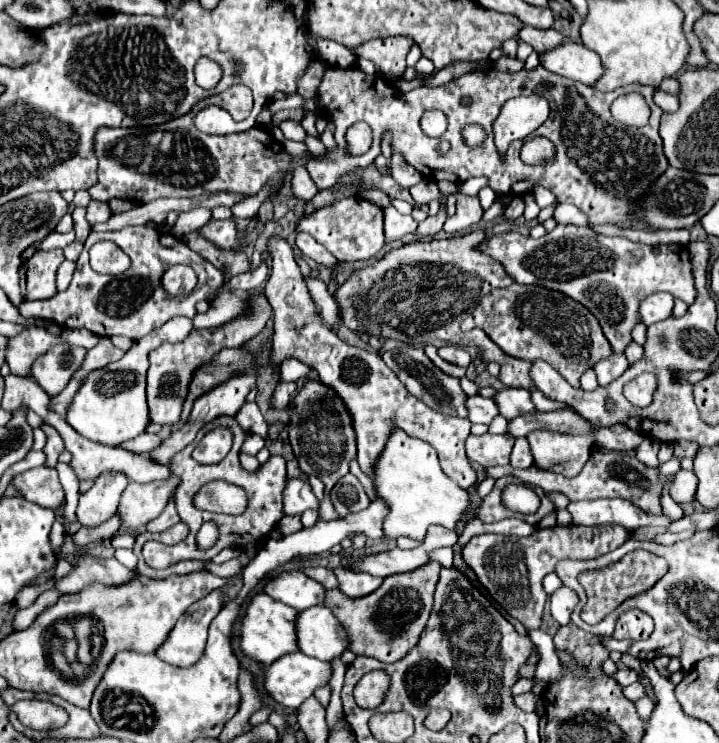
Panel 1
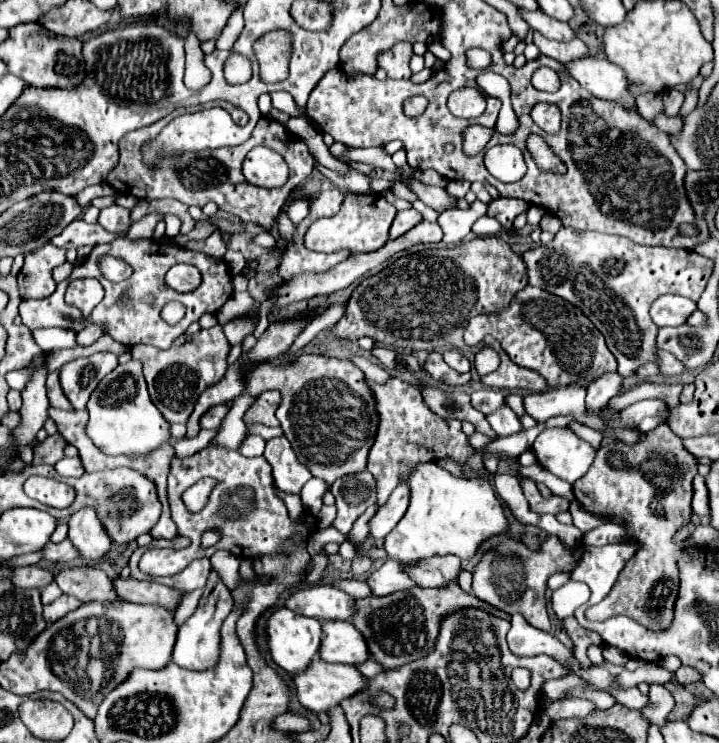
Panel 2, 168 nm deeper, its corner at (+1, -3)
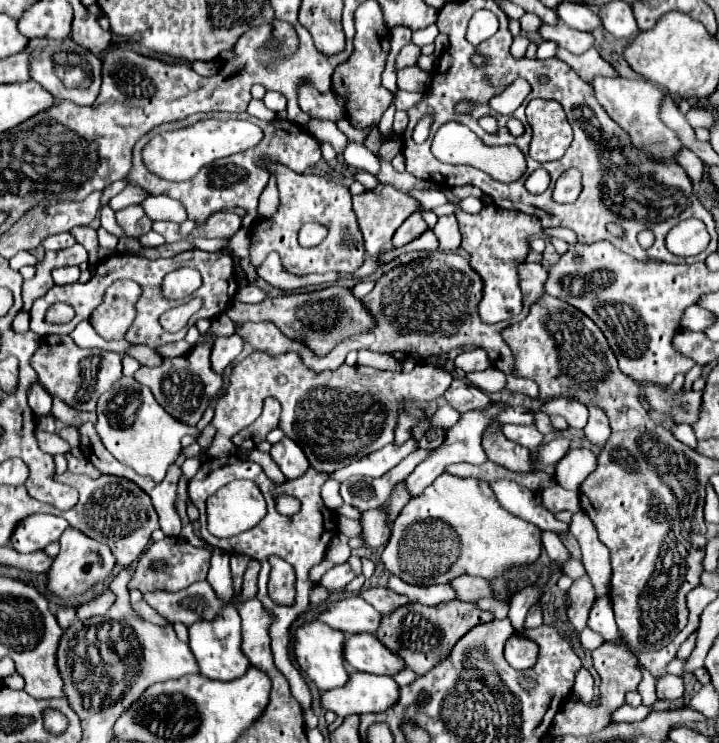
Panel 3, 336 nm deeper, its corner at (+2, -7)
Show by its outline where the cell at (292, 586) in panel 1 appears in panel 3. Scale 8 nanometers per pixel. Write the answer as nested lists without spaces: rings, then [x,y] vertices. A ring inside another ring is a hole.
[[[348,597],[348,599],[340,599],[338,603],[330,603],[330,607],[324,609],[318,617],[318,621],[348,635],[376,633],[380,619],[382,615],[362,597]]]

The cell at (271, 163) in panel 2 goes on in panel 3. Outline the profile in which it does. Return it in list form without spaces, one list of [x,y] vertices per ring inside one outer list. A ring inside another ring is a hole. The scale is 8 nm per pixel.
[[[270,165],[270,171],[278,175],[280,205],[278,211],[262,221],[256,221],[250,231],[250,261],[258,267],[268,253],[276,251],[286,267],[294,275],[308,273],[354,273],[364,263],[364,241],[358,229],[358,221],[352,209],[352,193],[346,185],[334,183],[322,175],[312,173],[294,173],[284,165]],[[314,221],[328,225],[328,237],[316,247],[302,247],[298,243],[298,231],[304,223]]]

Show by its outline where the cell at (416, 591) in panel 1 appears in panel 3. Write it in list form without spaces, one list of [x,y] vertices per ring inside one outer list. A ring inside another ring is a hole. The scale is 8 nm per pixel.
[[[458,599],[434,605],[434,607],[410,603],[410,605],[396,609],[392,615],[382,617],[376,637],[388,649],[398,653],[406,661],[408,669],[412,669],[418,675],[424,675],[434,665],[438,665],[438,661],[444,661],[450,655],[450,649],[454,649],[454,645],[460,641],[460,637],[464,637],[470,629],[474,629],[474,625],[488,623],[492,619],[494,619],[492,613],[482,611],[476,605],[464,603]]]

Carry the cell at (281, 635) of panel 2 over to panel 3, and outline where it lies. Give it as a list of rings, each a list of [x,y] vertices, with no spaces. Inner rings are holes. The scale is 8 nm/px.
[[[312,621],[312,623],[304,623],[298,631],[296,631],[296,639],[294,639],[294,655],[300,663],[300,667],[306,671],[306,675],[316,683],[316,687],[320,691],[330,691],[336,687],[346,685],[346,681],[350,679],[352,669],[348,667],[346,659],[344,659],[344,641],[346,641],[346,633],[332,629],[330,625],[322,623],[322,621]]]

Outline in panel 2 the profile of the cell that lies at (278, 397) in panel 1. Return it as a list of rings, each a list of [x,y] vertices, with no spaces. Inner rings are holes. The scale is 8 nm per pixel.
[[[265,391],[265,393],[261,393],[255,399],[255,403],[251,405],[251,409],[245,413],[245,423],[255,421],[255,423],[269,425],[269,427],[279,427],[279,421],[275,417],[279,401],[281,401],[281,393],[279,391]]]

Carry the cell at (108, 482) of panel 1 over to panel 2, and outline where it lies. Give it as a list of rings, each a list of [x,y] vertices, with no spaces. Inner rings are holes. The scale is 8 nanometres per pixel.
[[[95,507],[79,509],[71,515],[69,539],[79,549],[81,559],[101,559],[111,547],[111,539],[107,537],[107,529],[103,529]]]

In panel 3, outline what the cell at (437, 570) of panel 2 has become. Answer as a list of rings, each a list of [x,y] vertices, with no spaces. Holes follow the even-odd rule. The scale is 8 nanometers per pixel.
[[[462,575],[462,577],[456,577],[450,585],[458,593],[458,599],[462,599],[462,601],[476,603],[476,601],[480,601],[484,597],[494,597],[492,583],[486,581],[486,579],[480,579],[480,577]]]

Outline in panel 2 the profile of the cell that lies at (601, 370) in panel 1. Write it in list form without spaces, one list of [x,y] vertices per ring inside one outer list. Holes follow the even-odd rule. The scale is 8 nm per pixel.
[[[603,373],[603,377],[597,377],[589,383],[587,389],[587,411],[599,413],[611,397],[615,397],[623,387],[623,377],[619,373]]]

